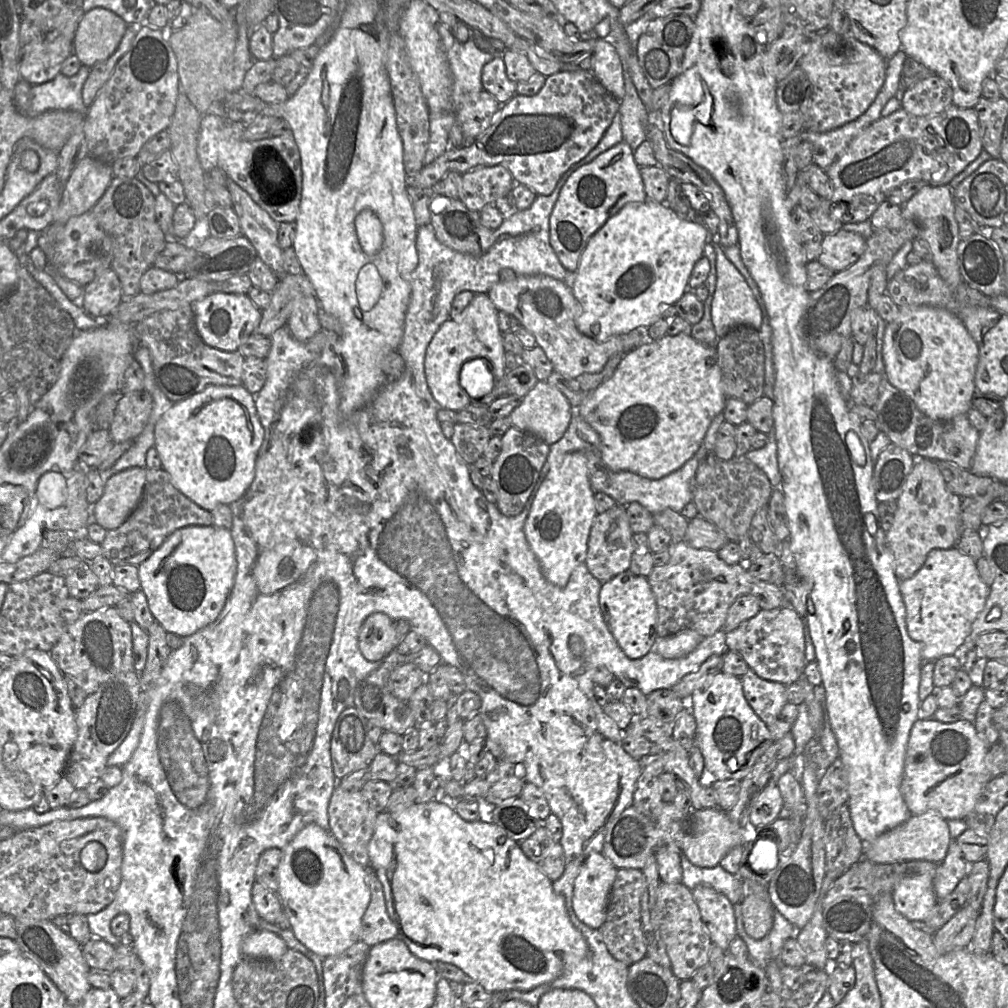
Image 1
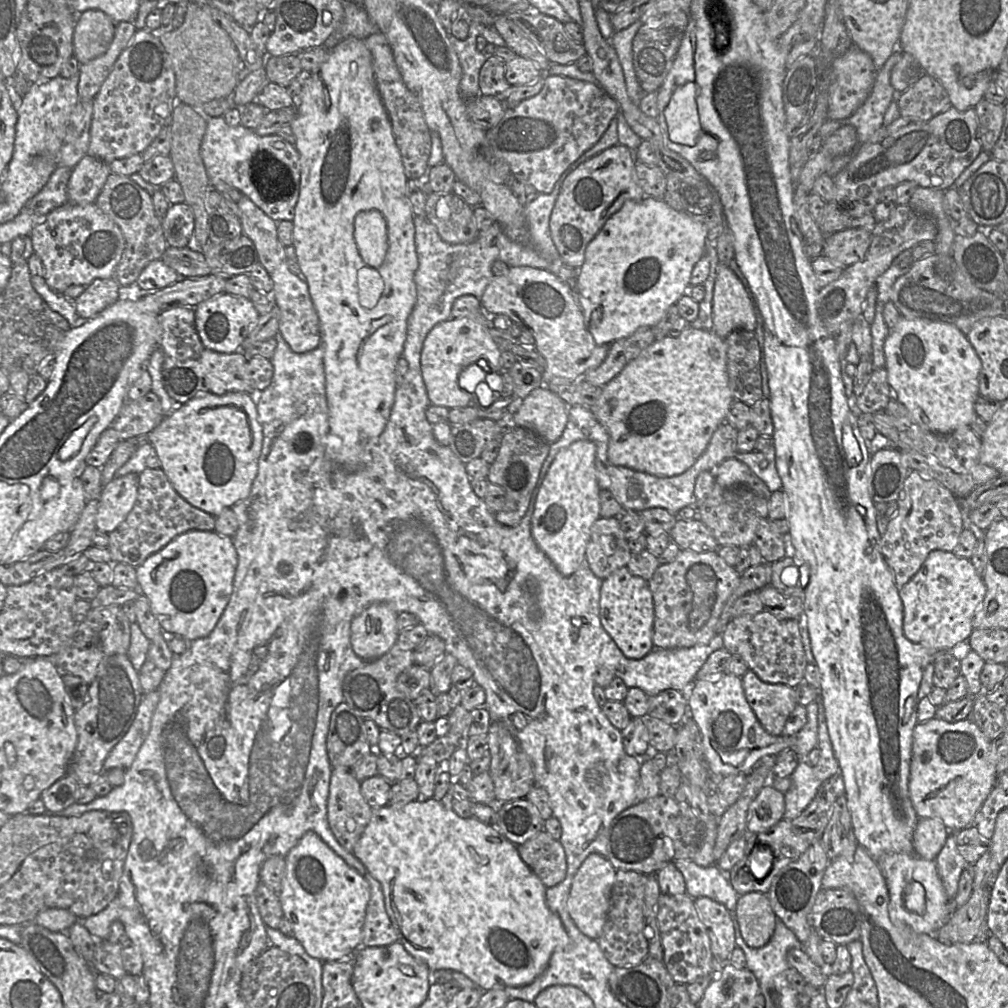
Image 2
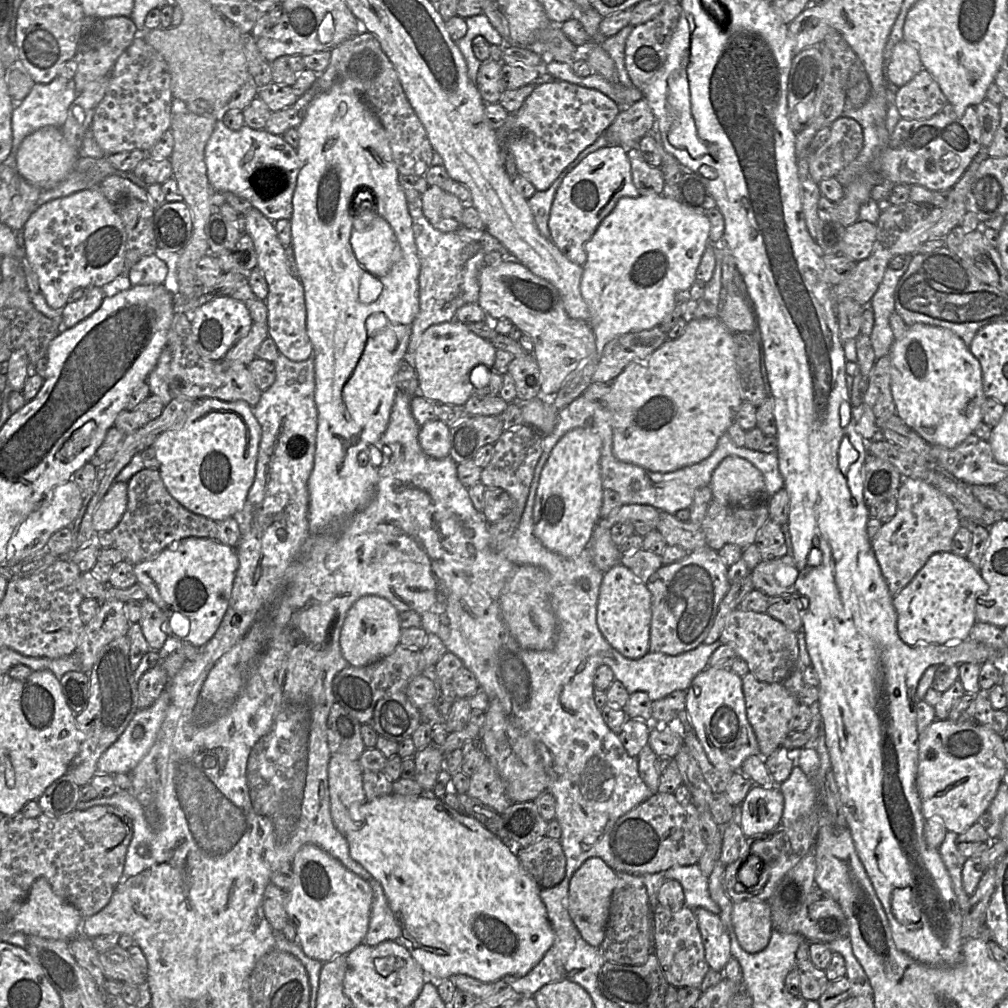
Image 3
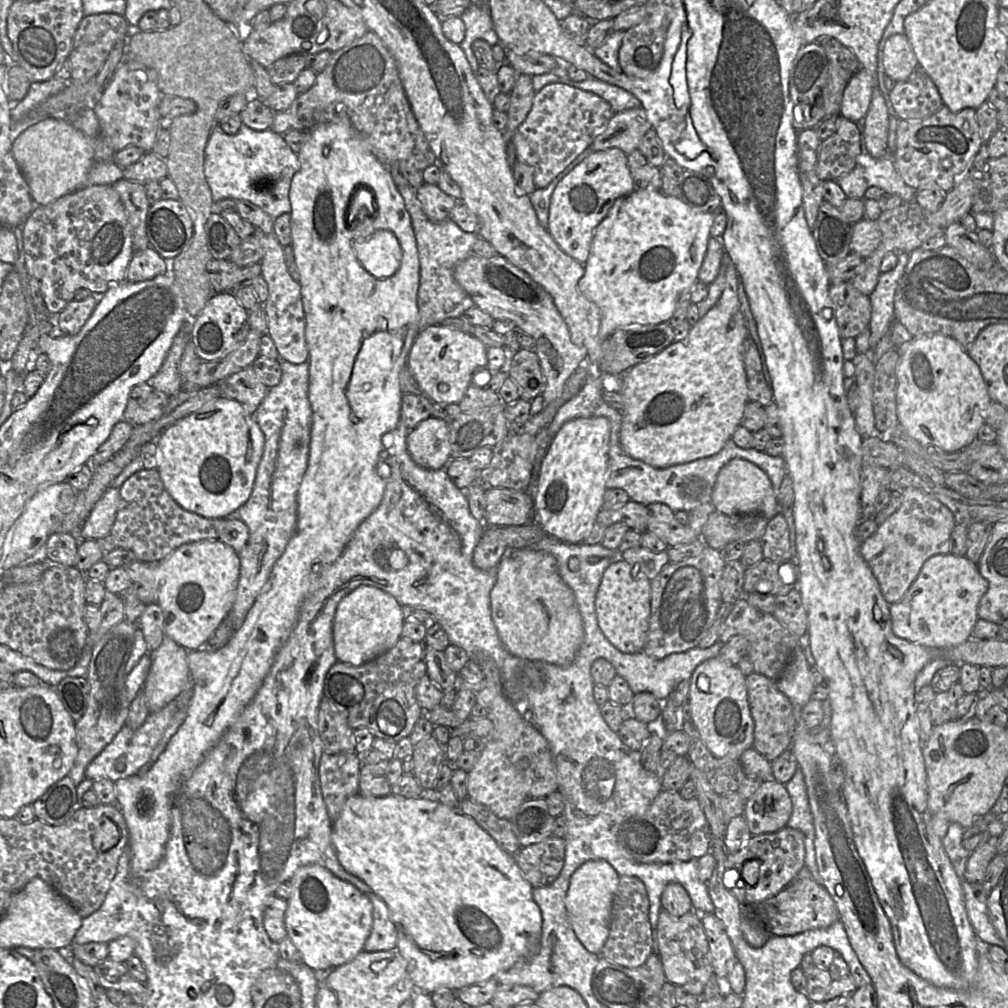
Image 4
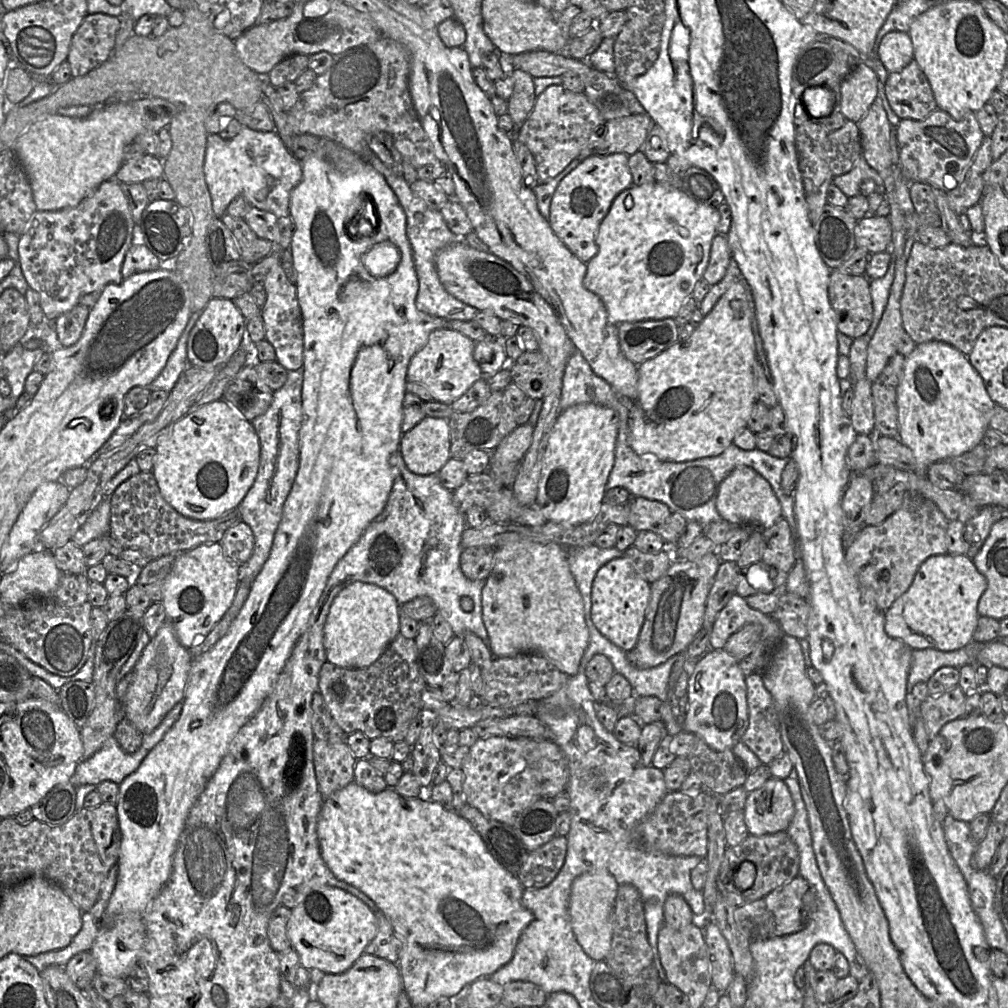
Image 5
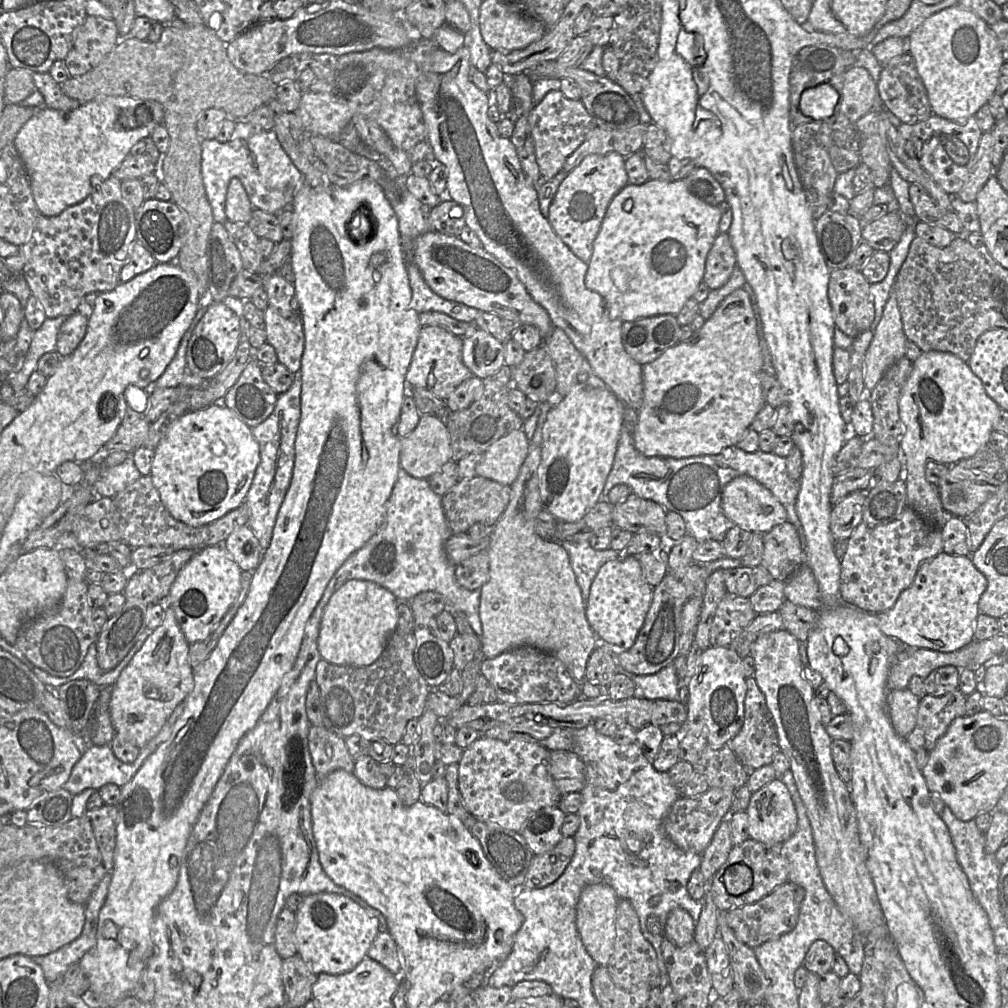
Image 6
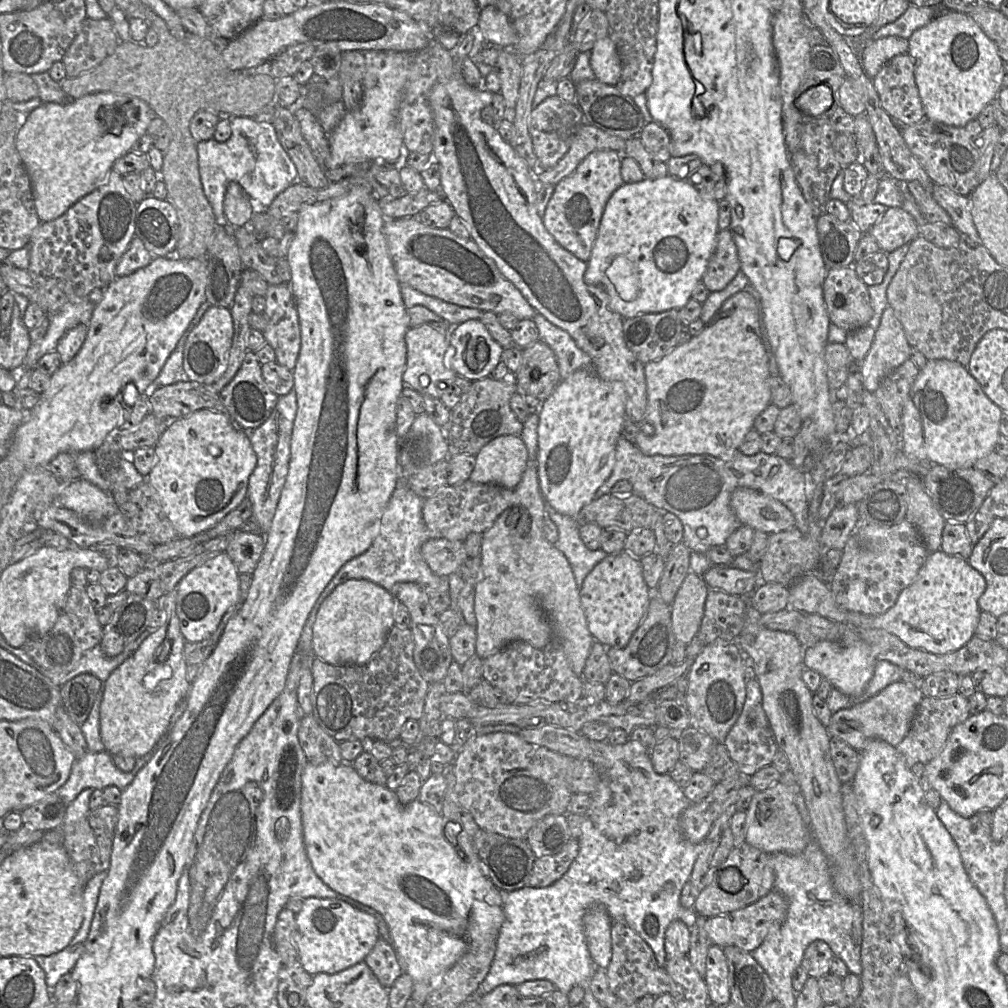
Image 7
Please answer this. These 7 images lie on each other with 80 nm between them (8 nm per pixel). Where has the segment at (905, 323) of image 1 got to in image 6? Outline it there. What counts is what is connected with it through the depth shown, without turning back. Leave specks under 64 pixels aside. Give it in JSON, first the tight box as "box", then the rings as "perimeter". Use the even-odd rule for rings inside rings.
{"box":[899,351,1000,529],"perimeter":[[[929,351],[913,363],[913,371],[899,400],[899,415],[905,427],[901,448],[906,455],[907,503],[931,526],[942,529],[952,516],[943,508],[938,486],[927,481],[926,464],[955,465],[974,456],[988,445],[999,411],[1000,407],[987,394],[982,381],[958,356]]]}

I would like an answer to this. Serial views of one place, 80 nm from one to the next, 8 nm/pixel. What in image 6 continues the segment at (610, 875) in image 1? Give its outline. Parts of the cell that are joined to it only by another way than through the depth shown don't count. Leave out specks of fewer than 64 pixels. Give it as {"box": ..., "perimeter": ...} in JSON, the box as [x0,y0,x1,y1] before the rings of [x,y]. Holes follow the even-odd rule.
{"box":[576,883,617,967],"perimeter":[[[599,883],[586,886],[576,906],[576,927],[581,941],[588,954],[600,966],[607,967],[613,953],[617,901],[615,890],[607,884]]]}

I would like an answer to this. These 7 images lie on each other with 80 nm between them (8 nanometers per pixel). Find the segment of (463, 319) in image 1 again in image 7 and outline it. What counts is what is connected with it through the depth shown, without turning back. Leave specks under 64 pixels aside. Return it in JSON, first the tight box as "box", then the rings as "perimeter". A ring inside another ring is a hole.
{"box":[402,324,458,399],"perimeter":[[[422,324],[409,328],[405,335],[407,346],[407,361],[402,380],[405,386],[415,389],[421,395],[428,395],[440,399],[445,388],[458,376],[453,370],[447,368],[444,357],[449,349],[449,333],[442,332],[430,324]]]}

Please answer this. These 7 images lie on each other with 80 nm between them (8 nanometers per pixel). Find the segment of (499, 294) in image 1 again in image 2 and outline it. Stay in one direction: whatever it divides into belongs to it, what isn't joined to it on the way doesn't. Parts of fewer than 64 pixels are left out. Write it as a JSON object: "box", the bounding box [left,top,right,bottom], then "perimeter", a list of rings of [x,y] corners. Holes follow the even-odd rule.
{"box":[480,266,610,385],"perimeter":[[[516,266],[502,276],[495,276],[487,285],[480,304],[489,316],[505,315],[512,322],[527,329],[535,339],[535,349],[546,362],[542,385],[554,377],[578,380],[586,372],[598,367],[606,358],[610,345],[597,345],[585,327],[577,292],[571,284],[562,281],[548,270]]]}

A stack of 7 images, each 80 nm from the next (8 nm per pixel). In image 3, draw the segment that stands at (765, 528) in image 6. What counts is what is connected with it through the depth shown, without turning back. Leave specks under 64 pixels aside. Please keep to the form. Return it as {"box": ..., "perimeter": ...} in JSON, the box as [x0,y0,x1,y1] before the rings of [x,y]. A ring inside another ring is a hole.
{"box":[710,456,765,506],"perimeter":[[[728,456],[718,465],[710,488],[713,500],[723,505],[747,506],[765,497],[761,471],[739,456]]]}

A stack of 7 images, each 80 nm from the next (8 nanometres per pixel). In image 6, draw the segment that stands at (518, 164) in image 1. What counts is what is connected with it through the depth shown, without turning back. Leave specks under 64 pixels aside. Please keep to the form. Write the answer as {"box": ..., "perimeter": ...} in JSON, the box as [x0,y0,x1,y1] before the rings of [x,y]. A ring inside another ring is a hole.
{"box":[529,89,596,181],"perimeter":[[[560,89],[548,92],[532,108],[529,113],[529,126],[542,181],[550,180],[557,175],[562,170],[566,159],[596,127],[582,101],[568,99]]]}

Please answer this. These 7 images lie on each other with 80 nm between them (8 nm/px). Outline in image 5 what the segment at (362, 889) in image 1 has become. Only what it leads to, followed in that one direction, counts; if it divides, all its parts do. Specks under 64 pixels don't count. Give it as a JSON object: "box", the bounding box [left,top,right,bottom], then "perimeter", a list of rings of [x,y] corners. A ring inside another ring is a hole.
{"box":[287,882,378,974],"perimeter":[[[306,882],[297,887],[298,903],[292,909],[287,934],[303,966],[323,973],[341,974],[350,969],[378,932],[378,920],[357,897],[336,887]]]}

